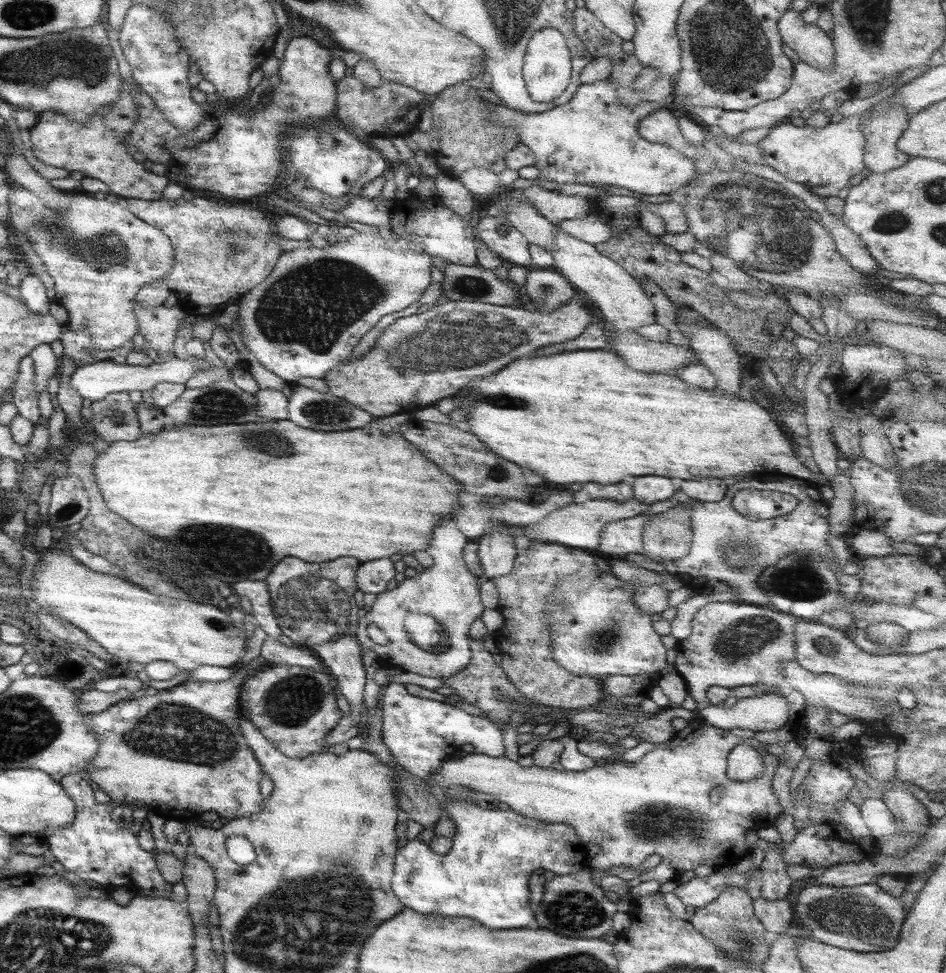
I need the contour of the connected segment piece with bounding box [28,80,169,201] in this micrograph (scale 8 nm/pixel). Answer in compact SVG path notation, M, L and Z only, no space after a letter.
M122 80L118 100L102 108L85 122L71 122L60 114L47 111L37 116L37 122L28 129L33 156L55 168L76 170L82 176L103 182L108 193L122 199L159 200L168 178L147 164L139 164L122 143L136 117L136 106L130 95L130 86Z

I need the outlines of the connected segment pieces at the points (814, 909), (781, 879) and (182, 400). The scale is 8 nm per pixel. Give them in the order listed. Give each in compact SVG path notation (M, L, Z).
M875 882L847 887L803 887L792 909L793 920L809 939L859 953L890 949L897 942L906 913L900 900L883 892Z
M773 844L774 848L765 851L759 865L756 882L759 884L760 897L765 900L785 899L792 879L787 876L786 866L782 861L781 844Z
M230 378L216 380L203 388L183 389L171 404L160 411L172 420L172 426L219 426L261 422L256 413L255 397L241 391Z

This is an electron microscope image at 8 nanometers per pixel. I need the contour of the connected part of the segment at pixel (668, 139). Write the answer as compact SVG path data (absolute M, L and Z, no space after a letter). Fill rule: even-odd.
M666 108L655 109L644 116L636 126L637 134L647 142L665 145L681 151L683 156L696 162L696 150L685 142L678 129L678 119Z

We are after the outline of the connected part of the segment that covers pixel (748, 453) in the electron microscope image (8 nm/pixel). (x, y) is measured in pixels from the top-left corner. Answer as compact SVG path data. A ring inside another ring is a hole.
M565 350L552 354L557 356L549 356L545 358L548 352L539 352L535 356L527 356L514 360L505 367L501 367L495 373L491 373L487 377L482 377L478 382L474 382L472 386L462 387L454 396L455 407L459 407L467 416L465 421L468 424L471 434L475 435L491 452L499 455L499 458L504 458L509 462L514 462L516 465L525 466L527 470L535 472L537 476L541 476L546 487L563 486L571 484L571 482L580 485L585 483L595 484L615 484L621 482L623 476L651 476L651 474L661 474L665 478L679 478L682 481L699 480L709 478L725 478L725 476L756 476L762 470L775 471L780 476L795 477L804 481L813 481L816 485L825 484L826 478L820 473L816 476L811 474L805 465L796 457L794 453L793 442L785 436L785 432L781 431L779 424L773 420L771 412L767 408L761 408L757 404L749 404L745 400L739 400L737 396L731 394L723 394L719 390L703 390L703 388L695 388L683 382L673 374L659 374L645 372L639 374L631 368L627 368L624 360L616 355L613 351L599 350Z

